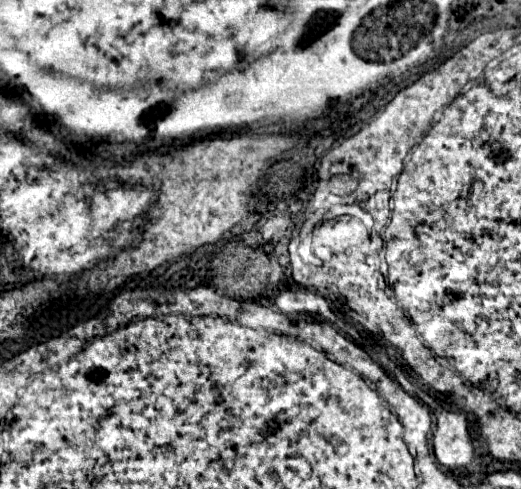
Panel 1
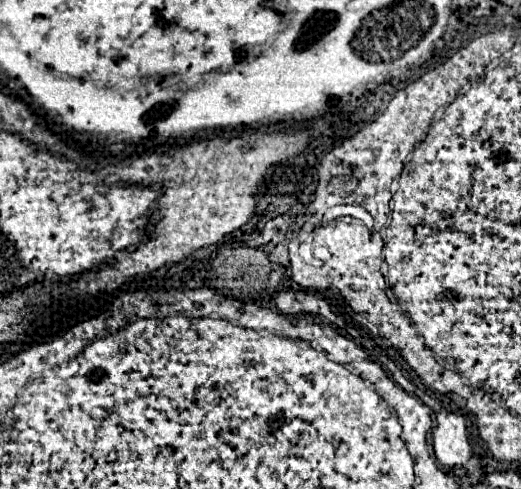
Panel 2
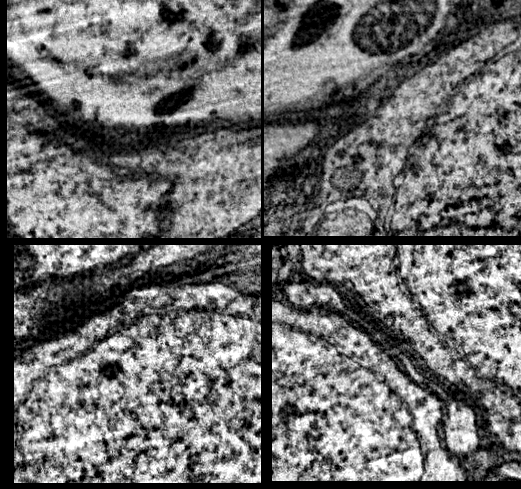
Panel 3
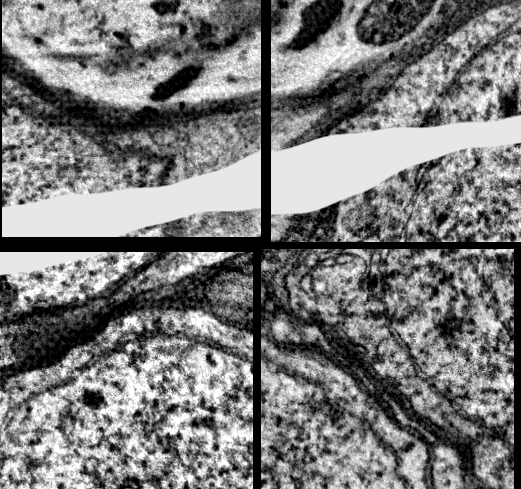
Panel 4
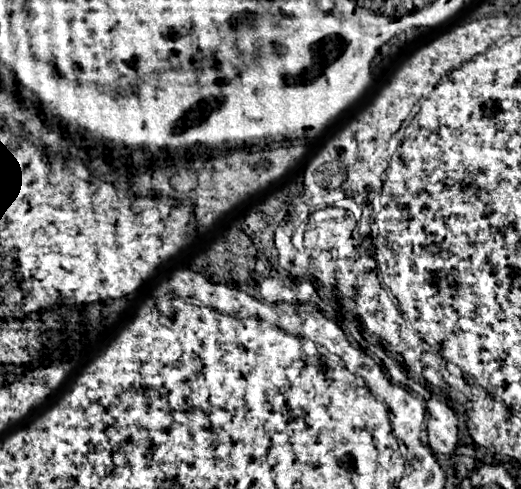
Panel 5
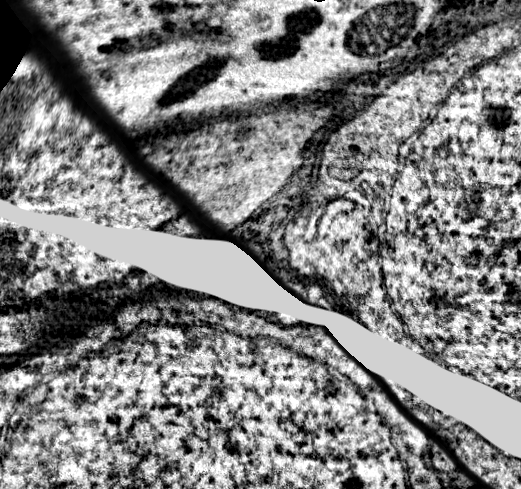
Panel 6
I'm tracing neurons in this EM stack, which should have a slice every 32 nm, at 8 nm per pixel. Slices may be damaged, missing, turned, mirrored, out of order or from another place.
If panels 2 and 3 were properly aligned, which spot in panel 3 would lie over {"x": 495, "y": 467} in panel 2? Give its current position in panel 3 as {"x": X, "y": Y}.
{"x": 506, "y": 458}

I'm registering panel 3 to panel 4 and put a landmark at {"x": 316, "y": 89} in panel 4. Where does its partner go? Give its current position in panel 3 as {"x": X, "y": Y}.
{"x": 312, "y": 100}

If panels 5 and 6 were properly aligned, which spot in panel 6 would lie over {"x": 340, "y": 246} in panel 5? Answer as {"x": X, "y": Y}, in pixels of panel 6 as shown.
{"x": 349, "y": 242}

